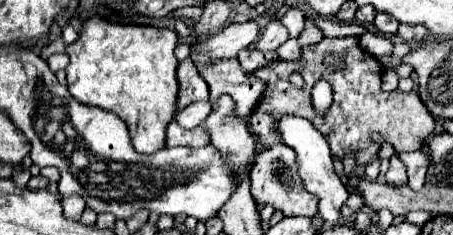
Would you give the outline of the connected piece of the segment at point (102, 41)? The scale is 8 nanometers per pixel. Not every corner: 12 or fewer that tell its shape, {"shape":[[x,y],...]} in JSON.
{"shape":[[82,22],[70,94],[118,114],[142,154],[164,148],[176,32]]}

